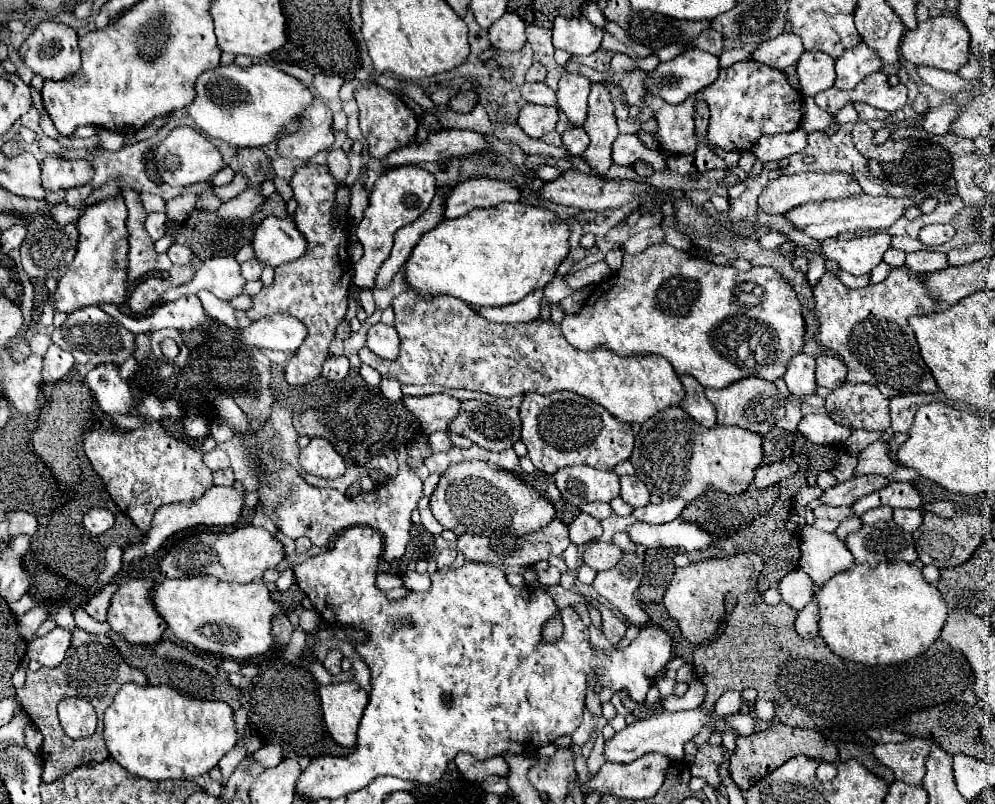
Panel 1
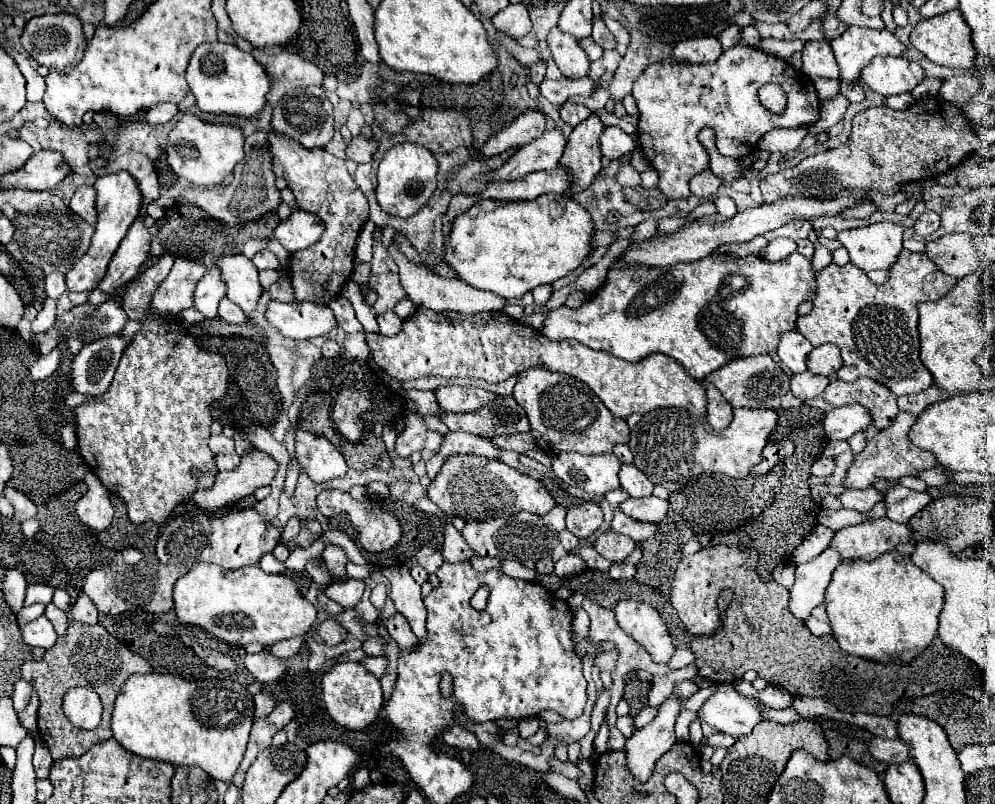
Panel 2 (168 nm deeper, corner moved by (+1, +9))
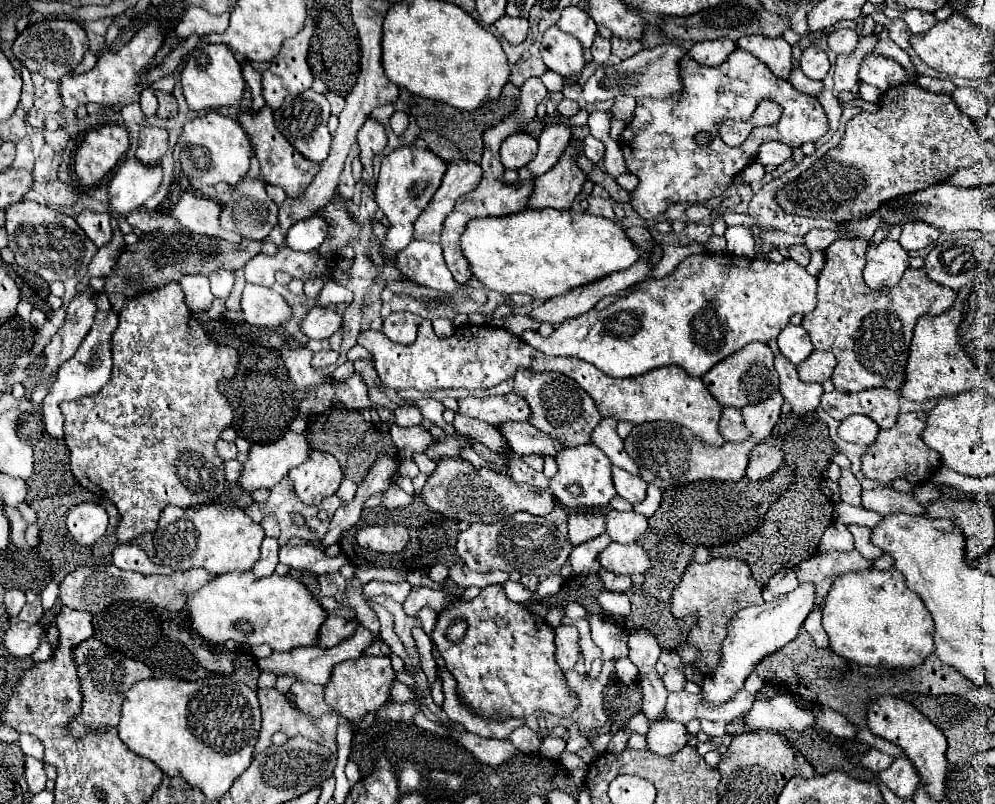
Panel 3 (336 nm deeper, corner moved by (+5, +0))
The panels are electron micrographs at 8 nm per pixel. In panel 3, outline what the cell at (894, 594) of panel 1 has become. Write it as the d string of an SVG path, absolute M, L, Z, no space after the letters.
M868 568L856 574L842 574L832 584L824 608L822 608L822 622L824 630L830 638L830 648L846 658L852 664L858 666L872 666L872 668L902 668L910 670L924 662L924 658L934 650L934 622L932 614L924 606L924 602L906 586L906 578L902 578L902 572L896 568L890 570L878 570Z

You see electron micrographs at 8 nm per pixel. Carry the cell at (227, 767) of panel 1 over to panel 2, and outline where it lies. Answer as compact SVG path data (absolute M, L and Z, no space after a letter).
M259 692L254 696L255 716L254 719L268 716L275 707L275 699L272 695Z

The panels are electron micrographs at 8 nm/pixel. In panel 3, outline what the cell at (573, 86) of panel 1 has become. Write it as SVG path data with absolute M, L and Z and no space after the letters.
M550 26L544 32L540 54L544 64L564 78L580 74L586 66L582 44L574 36L562 32L558 26Z

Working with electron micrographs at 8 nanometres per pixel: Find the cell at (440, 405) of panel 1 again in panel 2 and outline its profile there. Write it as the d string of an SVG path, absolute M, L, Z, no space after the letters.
M460 385L438 387L434 393L436 393L436 399L440 403L440 409L456 411L456 413L478 411L478 409L482 409L482 405L488 405L498 397L496 393L490 393L490 391L484 391L484 389L460 387Z

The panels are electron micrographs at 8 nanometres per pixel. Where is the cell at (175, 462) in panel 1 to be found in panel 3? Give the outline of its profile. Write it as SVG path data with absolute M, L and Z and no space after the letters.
M178 282L166 284L162 288L154 288L148 290L144 294L138 294L136 298L126 300L124 308L118 314L118 328L112 336L112 356L114 356L114 370L110 376L110 382L106 384L106 388L102 388L102 392L98 392L96 396L90 398L82 398L76 402L66 402L60 404L60 410L64 414L64 440L68 444L70 450L70 470L76 476L76 480L90 492L94 492L96 496L108 498L116 504L118 512L120 512L120 524L118 524L118 540L120 542L130 542L132 538L144 534L144 532L154 532L160 520L160 514L166 506L180 506L180 508L190 508L190 506L200 506L200 504L208 504L212 500L216 500L222 490L224 490L224 472L222 472L222 460L218 458L218 454L214 452L214 444L220 436L220 432L224 428L228 428L232 424L232 408L228 398L218 390L218 382L222 378L230 380L236 374L236 364L238 364L238 350L230 348L230 346L218 346L214 344L204 326L200 324L200 320L188 312L186 304L184 304L184 292L180 288Z

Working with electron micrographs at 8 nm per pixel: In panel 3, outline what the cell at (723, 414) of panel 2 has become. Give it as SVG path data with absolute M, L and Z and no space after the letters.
M724 406L722 416L720 416L720 434L724 440L730 442L742 442L748 438L748 432L742 424L740 410L734 406Z

